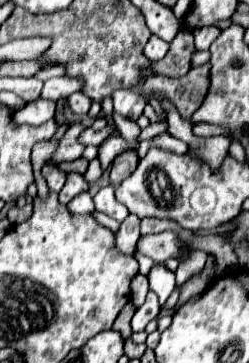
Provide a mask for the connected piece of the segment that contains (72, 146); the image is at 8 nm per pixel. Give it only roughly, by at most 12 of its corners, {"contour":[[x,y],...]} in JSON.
{"contour":[[71,124],[51,156],[53,164],[81,156],[81,124]]}

